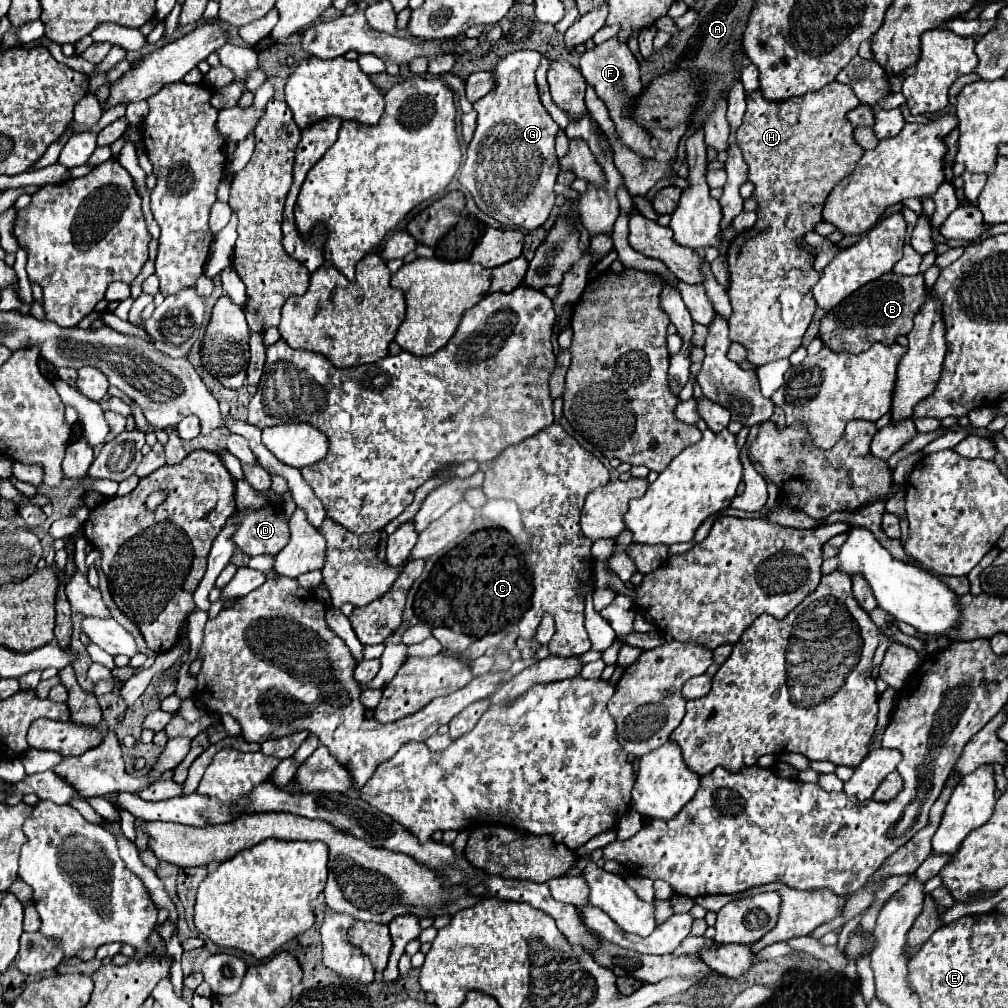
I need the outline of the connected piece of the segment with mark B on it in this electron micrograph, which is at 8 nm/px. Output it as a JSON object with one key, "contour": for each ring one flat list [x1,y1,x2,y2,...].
{"contour":[[887,272,881,278,853,292,831,312,827,312,827,316,821,320,821,340,825,346,835,348,839,352,863,352,873,342,893,344,897,336,911,332,913,316,925,298,923,292,923,274,901,276,895,272]]}

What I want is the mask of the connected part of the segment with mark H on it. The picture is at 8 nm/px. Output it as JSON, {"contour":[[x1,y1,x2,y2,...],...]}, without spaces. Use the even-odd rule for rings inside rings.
{"contour":[[833,82,817,92,805,96,793,96,789,100,773,102,765,100,761,90,747,94,747,112,743,124,735,130,735,142,743,152,743,160,749,166,749,182,755,186,753,198,757,200,757,222,753,228,737,234,727,250,727,266,731,272,729,298,733,314,729,318,729,338,749,350,749,362,763,366,771,360,789,358,801,346,803,334,817,308,811,294,811,286,819,280,819,272,813,268,815,256,801,248,805,234,813,232,823,222,823,204,831,190,849,176,857,160,863,156,863,148,853,138,853,126,847,120,847,112,857,108,859,100,847,84]]}

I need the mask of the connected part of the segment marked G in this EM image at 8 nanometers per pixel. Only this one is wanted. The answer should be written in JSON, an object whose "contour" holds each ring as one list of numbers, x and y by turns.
{"contour":[[519,50,507,54,495,68,495,90,483,96,473,104,477,116,477,130,473,140,467,146,463,166,459,170,459,182,471,192,475,204,487,212,491,218,505,226,519,226,525,230,539,228,547,218,555,204,555,180,559,174,559,162,555,154,555,134,559,130,557,122,547,114,539,100,535,70,539,66,541,54,535,50]]}

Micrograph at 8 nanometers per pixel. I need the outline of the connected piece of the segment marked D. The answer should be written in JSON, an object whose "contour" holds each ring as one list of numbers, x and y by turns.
{"contour":[[243,510,233,542,249,556,277,554,289,542,289,524,281,510]]}

